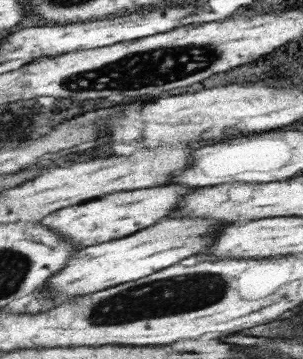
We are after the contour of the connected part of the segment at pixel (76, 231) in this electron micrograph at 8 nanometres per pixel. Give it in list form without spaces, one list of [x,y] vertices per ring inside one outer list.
[[[163,185],[163,187],[149,187],[149,189],[135,189],[135,191],[117,191],[117,195],[105,195],[105,199],[93,199],[93,203],[81,203],[75,207],[65,207],[65,211],[56,211],[40,223],[59,231],[70,243],[81,247],[89,247],[96,243],[105,243],[112,239],[121,239],[153,225],[155,221],[168,215],[184,198],[185,192],[199,187],[185,187],[184,185]]]

